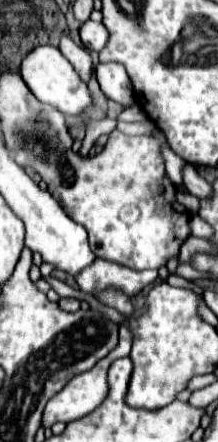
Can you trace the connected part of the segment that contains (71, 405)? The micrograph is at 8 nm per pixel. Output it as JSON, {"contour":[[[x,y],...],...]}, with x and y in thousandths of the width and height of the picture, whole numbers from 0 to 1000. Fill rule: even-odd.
{"contour":[[[550,738],[550,774],[523,792],[514,792],[486,810],[468,810],[422,837],[385,842],[385,846],[358,846],[339,851],[220,914],[211,914],[211,928],[202,928],[202,946],[193,946],[193,959],[202,964],[239,964],[248,955],[330,955],[330,950],[358,950],[413,932],[431,932],[468,910],[477,900],[495,896],[495,835],[514,819],[560,805],[587,805],[596,801],[596,783],[606,783],[606,756],[578,738]]]}

